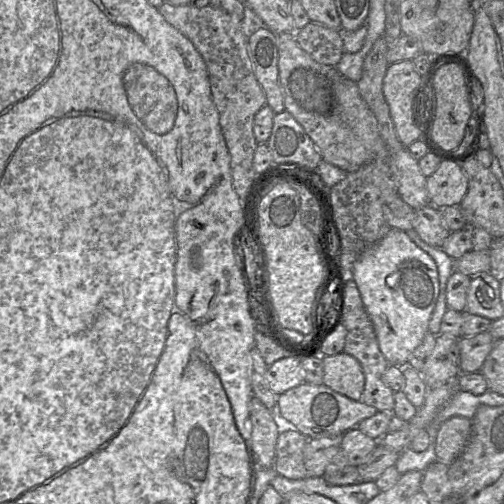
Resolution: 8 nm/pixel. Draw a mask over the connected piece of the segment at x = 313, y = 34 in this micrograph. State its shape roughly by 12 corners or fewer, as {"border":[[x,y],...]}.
{"border":[[310,21],[295,31],[299,46],[335,67],[342,30]]}

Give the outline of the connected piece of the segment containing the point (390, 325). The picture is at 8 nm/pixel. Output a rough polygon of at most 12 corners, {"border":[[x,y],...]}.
{"border":[[391,228],[351,270],[379,348],[409,366],[435,261]]}

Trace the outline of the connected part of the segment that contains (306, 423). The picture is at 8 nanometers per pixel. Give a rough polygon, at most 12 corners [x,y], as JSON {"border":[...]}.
{"border":[[324,384],[277,397],[277,416],[308,439],[340,438],[378,412]]}

